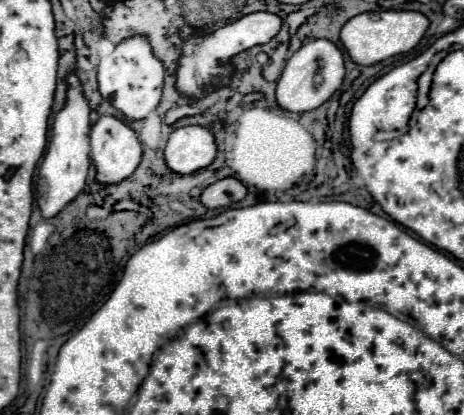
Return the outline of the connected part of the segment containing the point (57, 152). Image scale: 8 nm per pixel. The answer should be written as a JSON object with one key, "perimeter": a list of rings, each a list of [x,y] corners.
{"perimeter":[[[74,72],[66,76],[66,84],[68,84],[66,102],[62,110],[54,116],[52,138],[44,154],[44,160],[38,168],[38,182],[36,182],[38,198],[36,200],[44,218],[56,216],[68,202],[72,202],[78,196],[78,192],[84,188],[86,174],[90,168],[90,144],[88,144],[90,104],[88,104],[88,98],[84,96],[80,78]]]}

